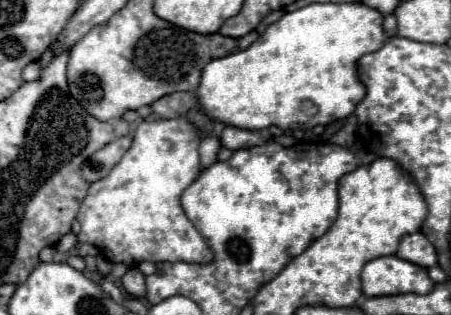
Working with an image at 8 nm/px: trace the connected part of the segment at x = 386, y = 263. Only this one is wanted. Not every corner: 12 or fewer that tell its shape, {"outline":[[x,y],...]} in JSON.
{"outline":[[398,256],[370,260],[362,292],[372,296],[428,294],[434,282],[422,266]]}

